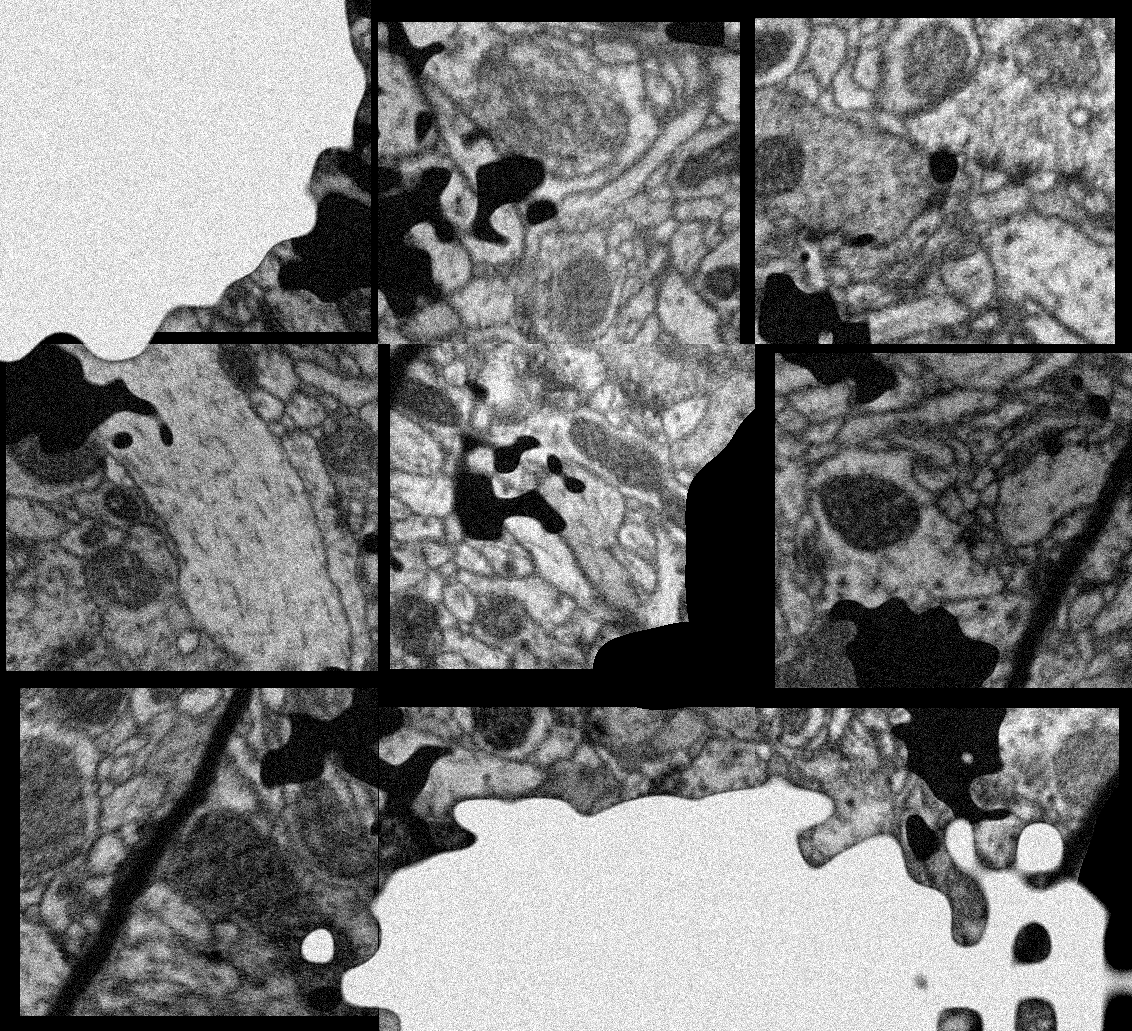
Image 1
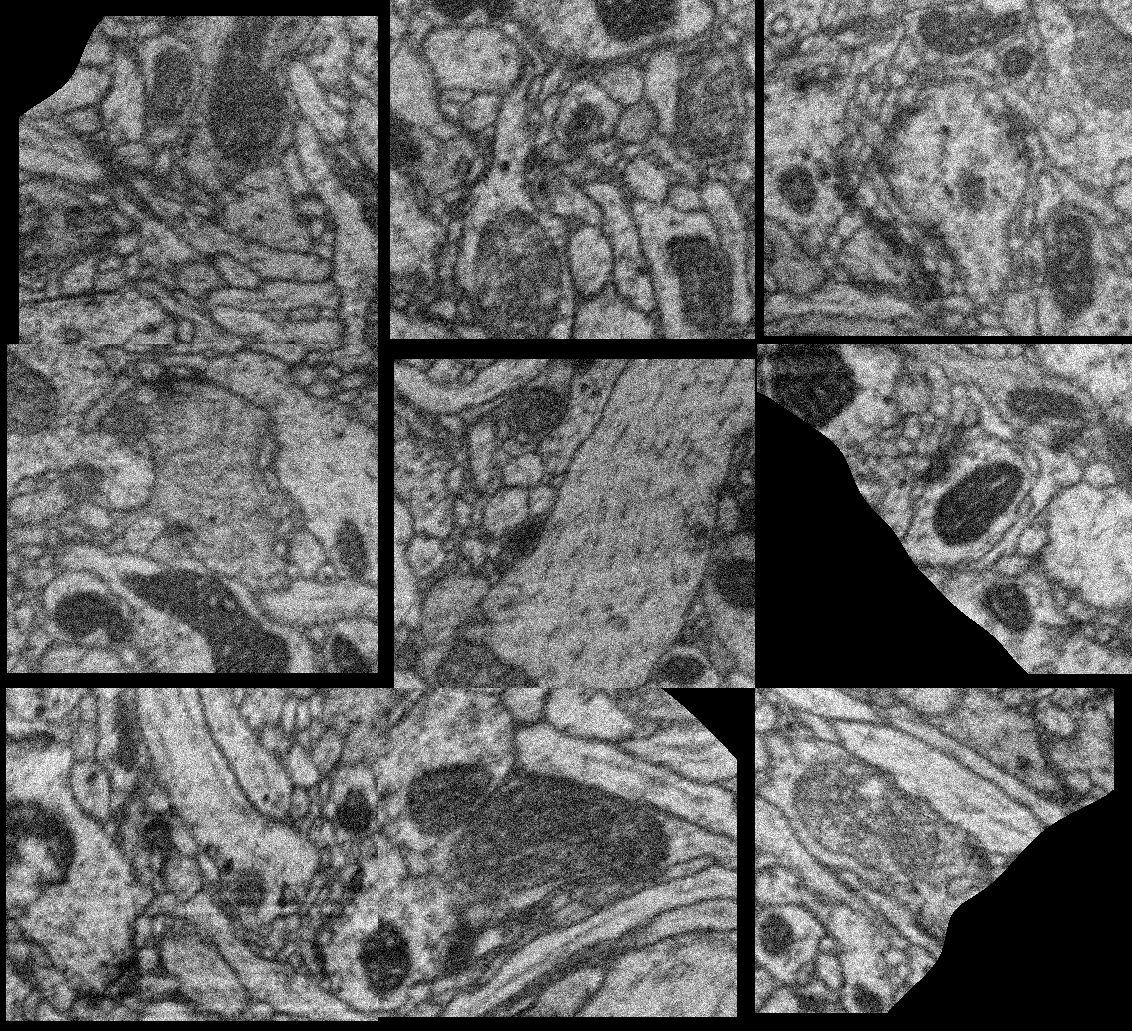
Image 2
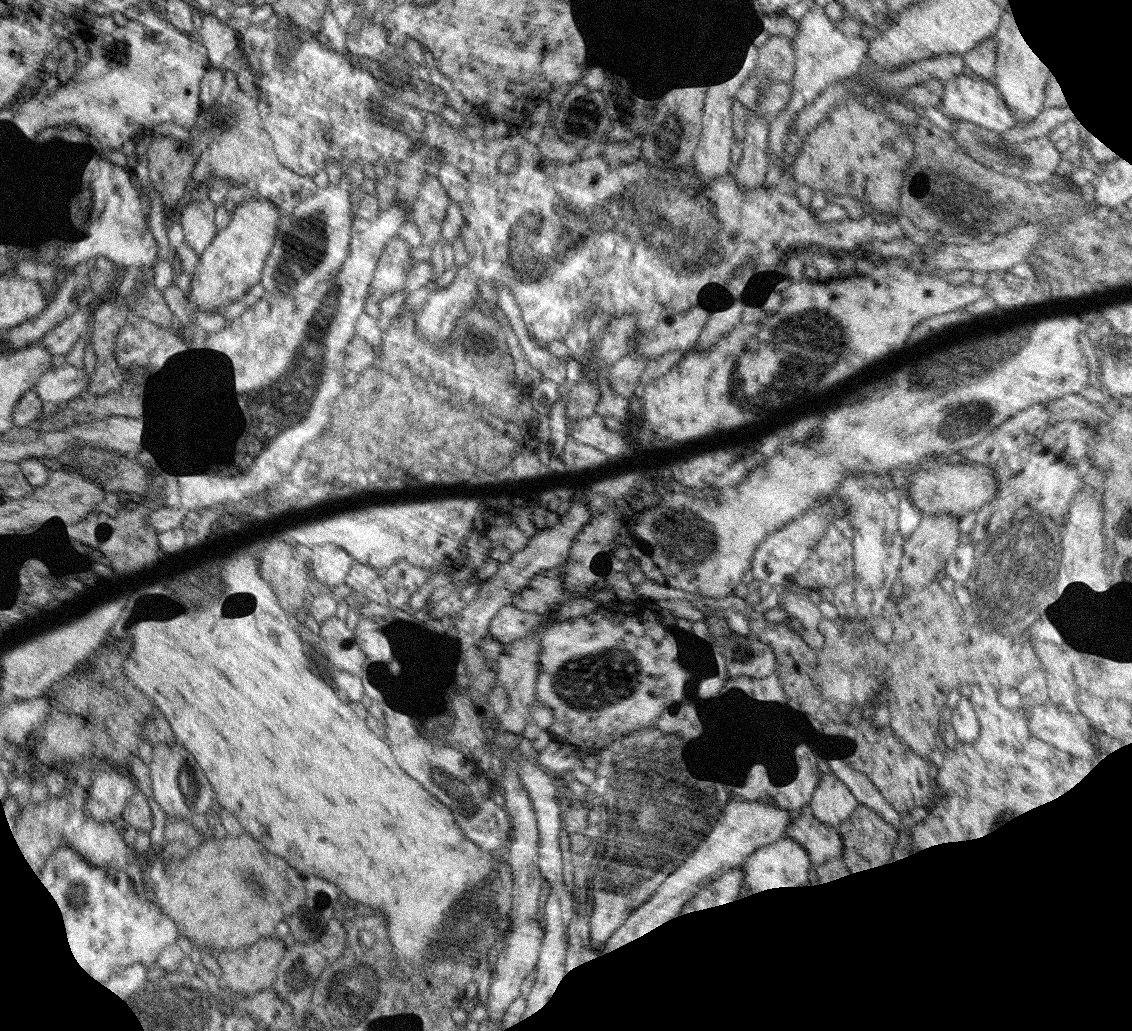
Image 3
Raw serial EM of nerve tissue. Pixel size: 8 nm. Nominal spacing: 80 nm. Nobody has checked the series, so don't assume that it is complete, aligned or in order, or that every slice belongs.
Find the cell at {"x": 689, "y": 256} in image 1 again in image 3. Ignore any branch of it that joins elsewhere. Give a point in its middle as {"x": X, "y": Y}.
{"x": 198, "y": 221}

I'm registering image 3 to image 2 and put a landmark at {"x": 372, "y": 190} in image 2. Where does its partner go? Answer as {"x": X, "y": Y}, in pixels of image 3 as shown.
{"x": 839, "y": 277}

